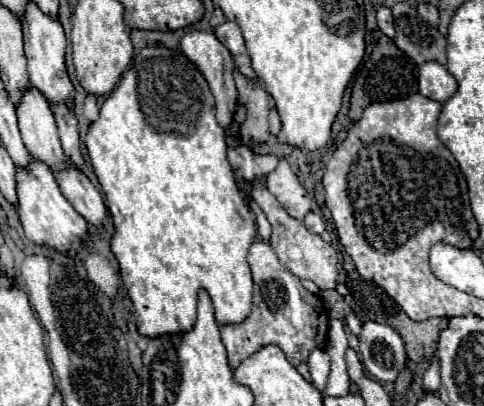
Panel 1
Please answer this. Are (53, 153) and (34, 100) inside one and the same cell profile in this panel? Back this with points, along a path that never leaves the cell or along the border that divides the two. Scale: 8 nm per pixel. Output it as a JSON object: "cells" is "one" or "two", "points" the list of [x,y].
{"cells":"one","points":[[50,154]]}

